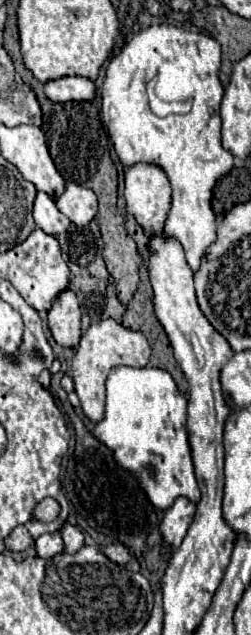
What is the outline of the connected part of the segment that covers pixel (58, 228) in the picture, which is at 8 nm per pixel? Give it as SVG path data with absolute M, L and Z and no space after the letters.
M37 193L33 217L35 217L35 225L53 237L65 233L67 227L71 225L71 221L55 207L53 197L47 197L47 193Z

